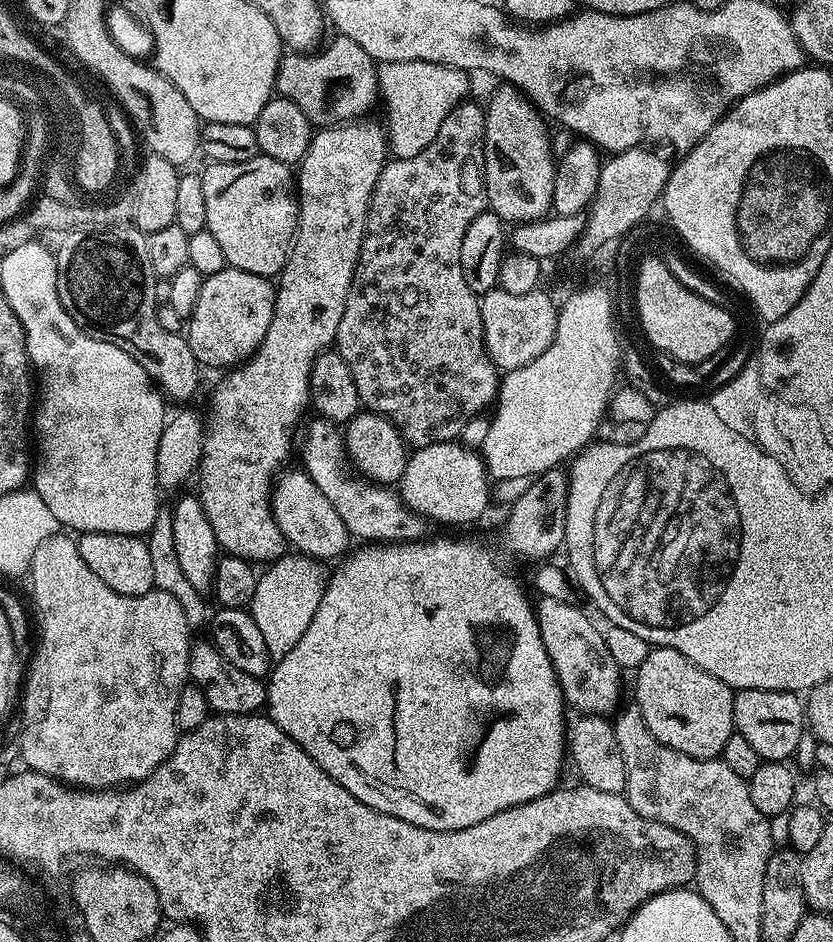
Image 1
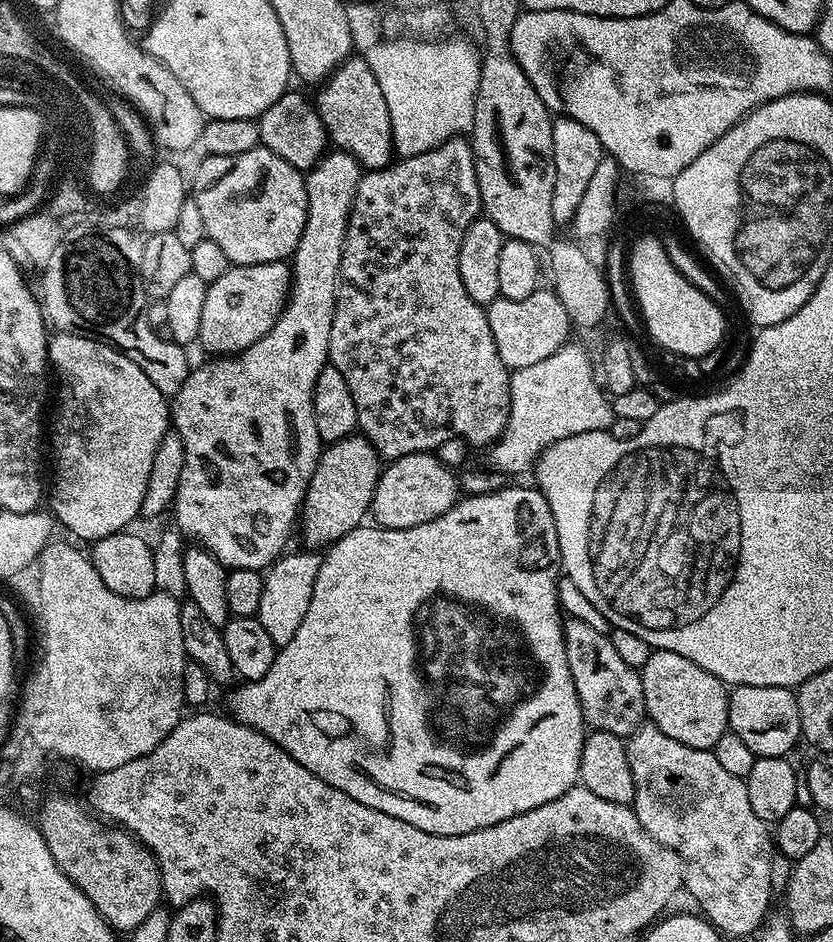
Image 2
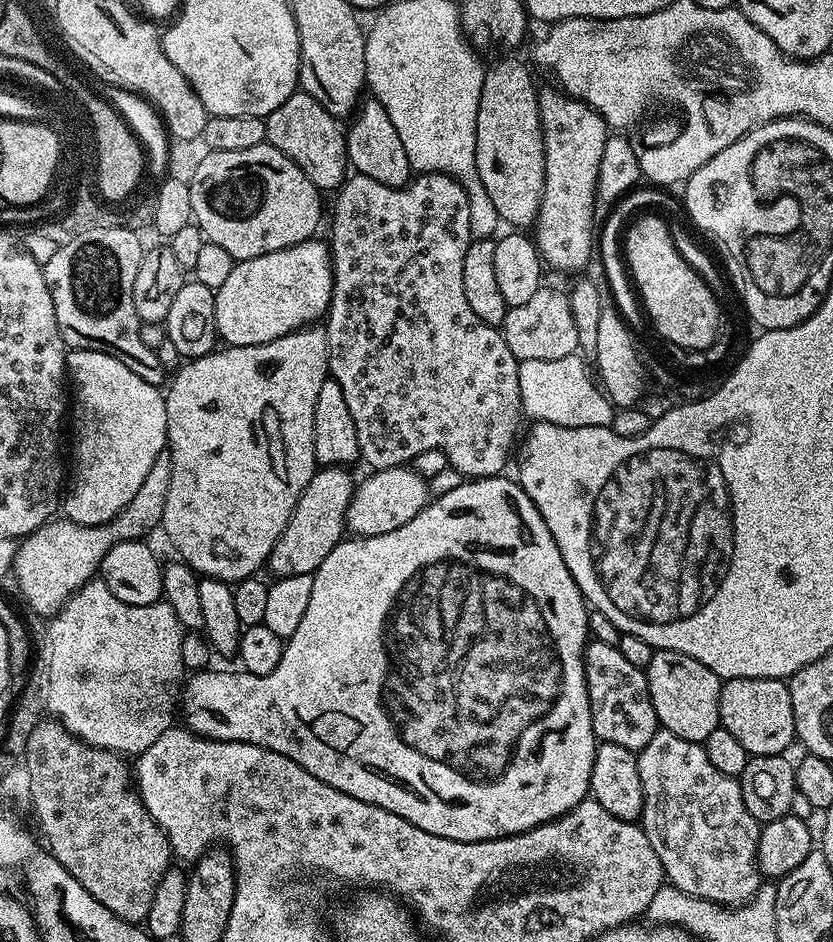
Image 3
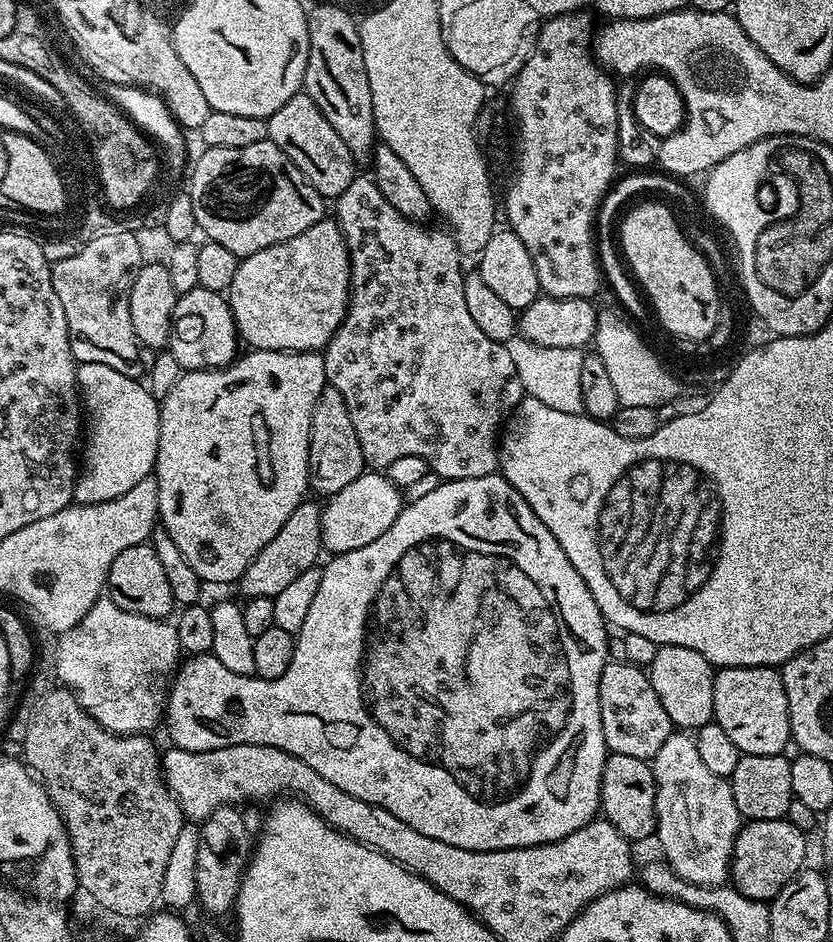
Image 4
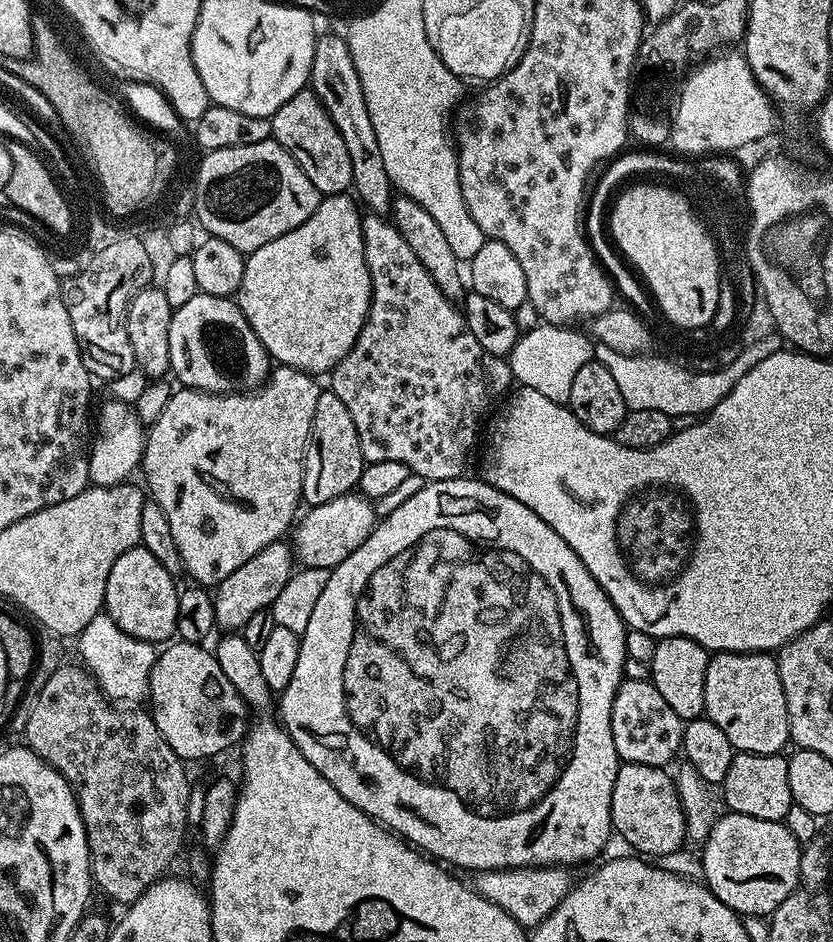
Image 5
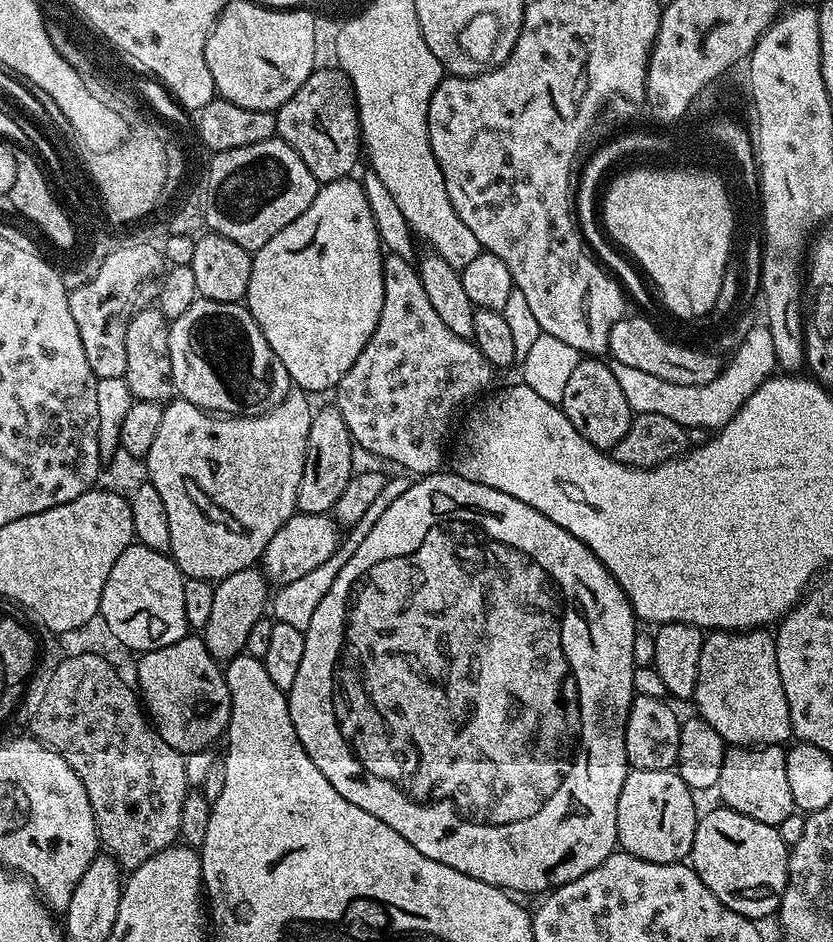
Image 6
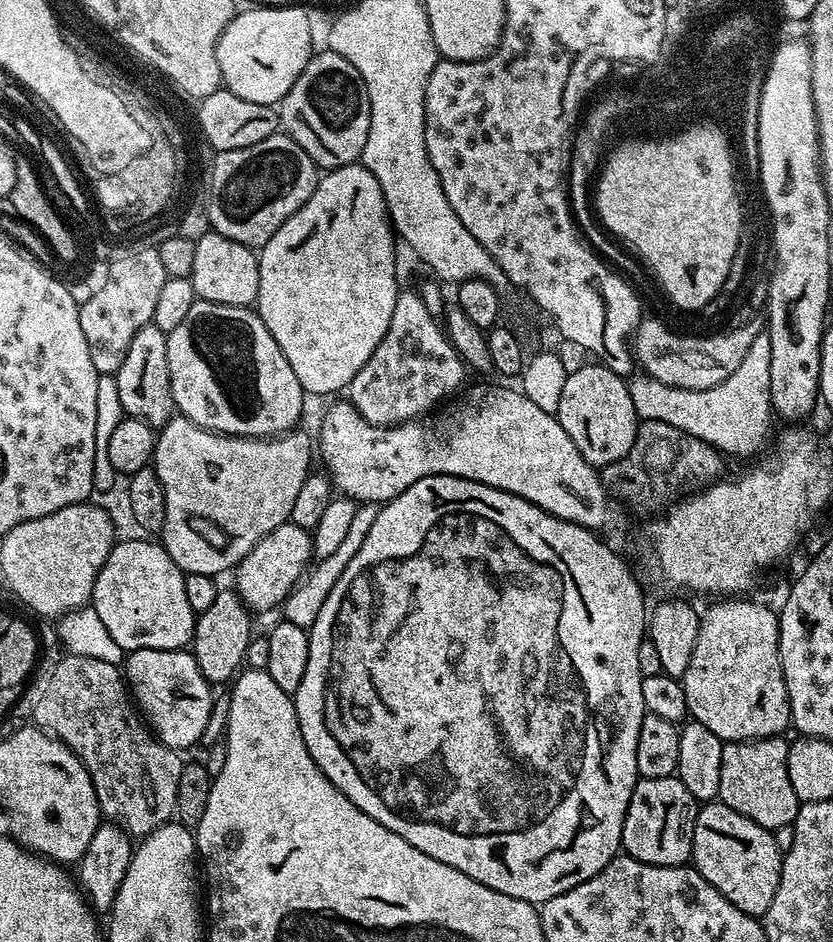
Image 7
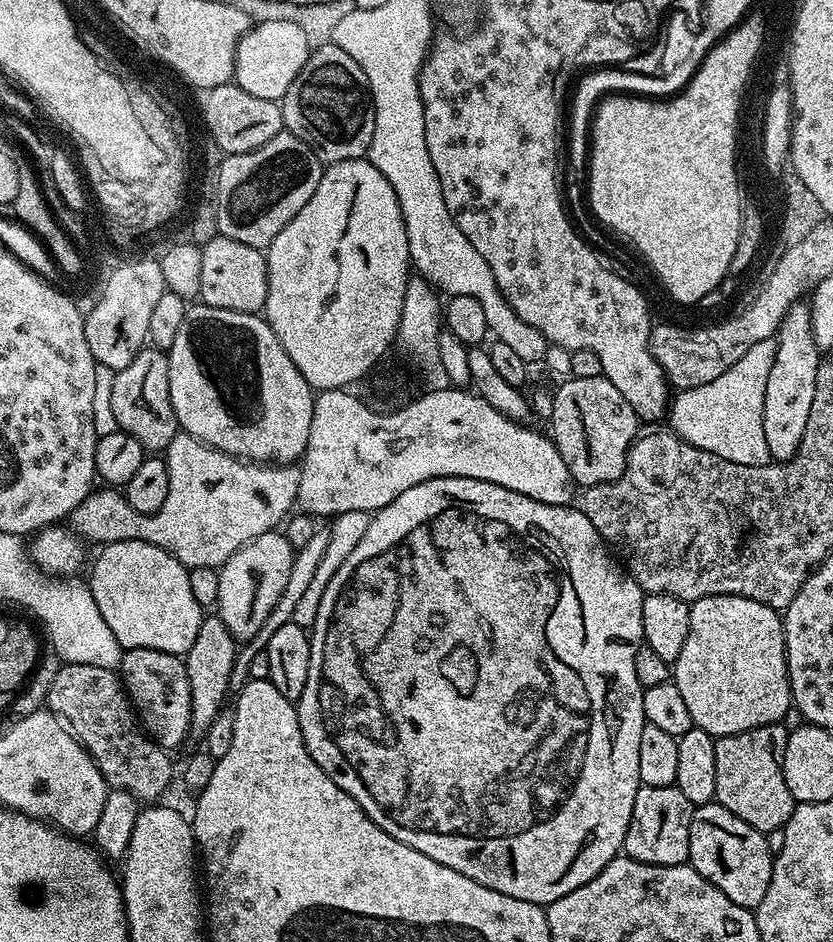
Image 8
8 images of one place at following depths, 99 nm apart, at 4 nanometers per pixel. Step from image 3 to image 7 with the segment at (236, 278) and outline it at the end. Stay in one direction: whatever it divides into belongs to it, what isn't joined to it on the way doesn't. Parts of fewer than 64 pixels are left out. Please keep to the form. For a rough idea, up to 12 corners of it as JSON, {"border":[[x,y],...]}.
{"border":[[357,162],[259,249],[254,311],[309,397],[390,326],[396,242]]}

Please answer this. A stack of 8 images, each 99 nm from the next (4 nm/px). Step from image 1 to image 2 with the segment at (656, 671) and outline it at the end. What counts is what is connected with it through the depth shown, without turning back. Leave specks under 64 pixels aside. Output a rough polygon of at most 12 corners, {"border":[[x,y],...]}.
{"border":[[653,650],[644,711],[682,746],[729,731],[729,689],[690,658]]}

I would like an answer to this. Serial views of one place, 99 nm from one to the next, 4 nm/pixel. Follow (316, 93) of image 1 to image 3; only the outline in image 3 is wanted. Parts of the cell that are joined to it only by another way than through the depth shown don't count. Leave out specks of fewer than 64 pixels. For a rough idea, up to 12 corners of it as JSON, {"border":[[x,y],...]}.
{"border":[[375,98],[357,107],[344,141],[348,163],[403,188],[414,169],[390,114]]}

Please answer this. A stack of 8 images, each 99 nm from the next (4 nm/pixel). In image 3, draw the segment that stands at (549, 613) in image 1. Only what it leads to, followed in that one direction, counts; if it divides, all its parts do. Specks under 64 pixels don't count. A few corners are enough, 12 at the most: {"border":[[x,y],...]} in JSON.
{"border":[[593,639],[597,741],[639,754],[660,728],[645,669]]}

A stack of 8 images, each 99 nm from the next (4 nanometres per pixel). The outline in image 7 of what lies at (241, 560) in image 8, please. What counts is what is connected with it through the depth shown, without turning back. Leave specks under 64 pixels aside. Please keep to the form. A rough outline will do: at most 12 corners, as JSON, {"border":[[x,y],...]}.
{"border":[[270,530],[236,565],[253,613],[279,609],[313,560],[312,532]]}

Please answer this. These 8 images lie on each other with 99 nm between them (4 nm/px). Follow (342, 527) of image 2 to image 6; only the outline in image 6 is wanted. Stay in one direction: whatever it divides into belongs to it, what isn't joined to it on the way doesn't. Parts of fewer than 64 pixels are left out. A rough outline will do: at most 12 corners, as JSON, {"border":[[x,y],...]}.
{"border":[[256,566],[215,585],[202,629],[213,660],[244,652],[265,615],[269,581]]}

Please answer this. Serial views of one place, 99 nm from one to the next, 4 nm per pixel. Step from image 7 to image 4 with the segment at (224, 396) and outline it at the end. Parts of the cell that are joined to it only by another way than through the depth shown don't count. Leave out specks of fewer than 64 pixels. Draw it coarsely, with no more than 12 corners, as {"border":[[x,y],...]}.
{"border":[[177,299],[170,351],[181,369],[225,368],[238,333],[227,299]]}

